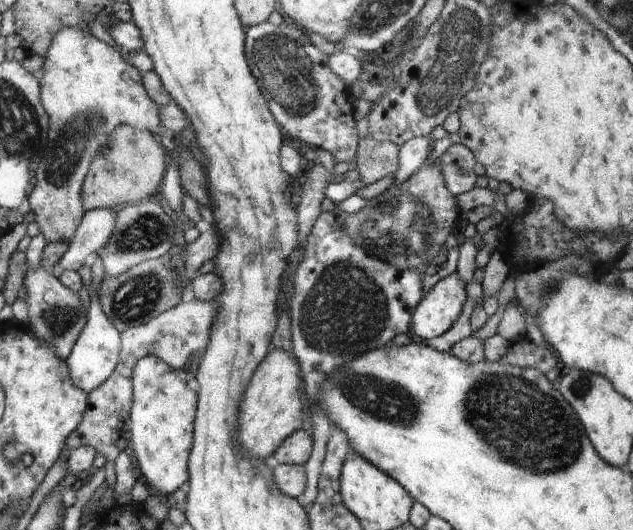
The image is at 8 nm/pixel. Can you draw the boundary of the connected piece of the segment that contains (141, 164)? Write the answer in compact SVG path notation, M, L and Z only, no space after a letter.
M120 125L108 137L108 142L94 156L89 174L82 184L82 203L87 211L98 208L116 210L131 203L142 203L153 196L163 182L165 150L148 130Z

